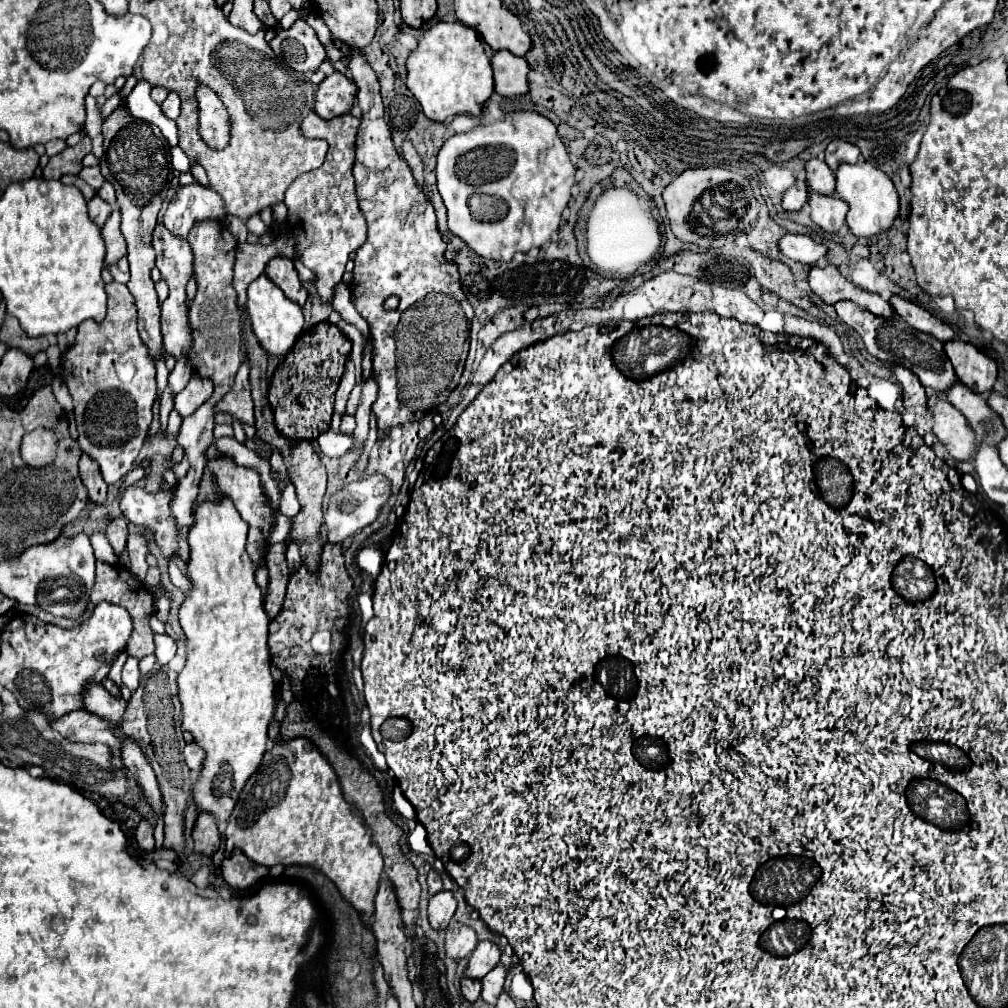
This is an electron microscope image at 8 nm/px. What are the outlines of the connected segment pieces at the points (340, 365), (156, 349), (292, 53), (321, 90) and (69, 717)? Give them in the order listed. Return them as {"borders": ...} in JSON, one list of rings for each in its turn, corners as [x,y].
{"borders":[[[[320,322],[306,330],[292,352],[286,354],[278,372],[270,382],[270,406],[274,410],[276,428],[288,440],[312,440],[330,428],[334,394],[344,374],[346,362],[352,352],[352,342],[330,322]]],[[[118,106],[110,118],[104,120],[102,124],[102,136],[104,136],[104,156],[100,160],[100,170],[102,176],[114,186],[116,190],[116,198],[118,198],[118,208],[122,212],[122,234],[128,242],[128,262],[130,262],[130,282],[126,284],[130,294],[136,300],[136,308],[138,308],[138,334],[142,338],[142,342],[148,348],[148,354],[154,362],[164,360],[168,354],[164,350],[164,342],[162,342],[162,332],[160,332],[160,302],[158,302],[158,294],[154,290],[154,282],[150,278],[150,270],[154,268],[154,248],[152,248],[152,230],[156,226],[156,216],[158,210],[162,206],[162,202],[168,196],[168,188],[172,182],[172,168],[170,168],[170,144],[166,142],[166,138],[160,134],[160,130],[140,118],[134,118],[126,106]]],[[[298,18],[288,30],[278,28],[270,46],[276,56],[282,54],[282,60],[298,72],[316,72],[326,60],[326,50],[316,32],[308,26],[306,18]]],[[[340,72],[330,74],[316,90],[316,104],[314,110],[320,118],[332,120],[352,110],[356,100],[356,84]]],[[[86,710],[68,712],[66,716],[62,716],[62,720],[54,720],[50,724],[54,730],[58,730],[70,742],[82,744],[99,742],[110,746],[114,752],[118,752],[118,748],[120,748],[120,742],[112,736],[110,728],[106,728],[106,724],[102,724],[102,720],[98,720],[94,714],[90,714]]]]}

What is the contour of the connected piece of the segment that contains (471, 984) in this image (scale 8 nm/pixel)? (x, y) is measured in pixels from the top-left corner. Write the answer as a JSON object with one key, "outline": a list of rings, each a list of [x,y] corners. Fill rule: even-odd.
{"outline":[[[462,978],[462,996],[468,1002],[474,1002],[480,996],[480,980],[472,980],[472,978]]]}

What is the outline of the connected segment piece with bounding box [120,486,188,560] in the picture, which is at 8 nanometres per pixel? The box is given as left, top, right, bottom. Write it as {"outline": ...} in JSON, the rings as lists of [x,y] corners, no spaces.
{"outline":[[[134,486],[122,494],[120,508],[130,522],[146,526],[154,534],[164,558],[178,554],[182,556],[182,560],[188,560],[188,528],[178,530],[174,524],[172,512],[168,508],[172,494],[172,490],[160,490],[156,494],[150,494]]]}

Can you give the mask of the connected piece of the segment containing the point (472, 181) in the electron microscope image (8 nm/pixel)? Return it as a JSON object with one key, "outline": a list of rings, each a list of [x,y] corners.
{"outline":[[[514,112],[472,132],[456,134],[438,152],[436,178],[438,192],[448,208],[448,228],[462,238],[478,256],[510,262],[516,252],[540,248],[558,230],[562,210],[572,198],[576,168],[568,158],[566,146],[556,134],[556,126],[536,112]]]}

